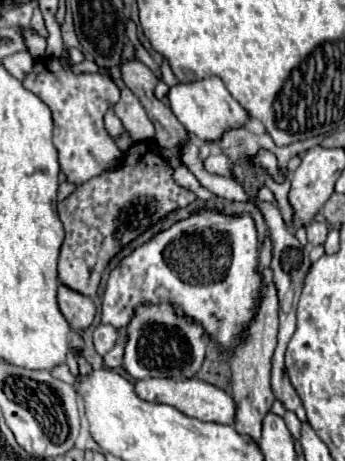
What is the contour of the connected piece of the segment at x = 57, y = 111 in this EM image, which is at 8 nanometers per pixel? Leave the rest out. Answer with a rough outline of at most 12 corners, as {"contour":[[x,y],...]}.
{"contour":[[38,60],[24,86],[54,118],[60,170],[82,184],[124,162],[104,128],[120,88]]}

